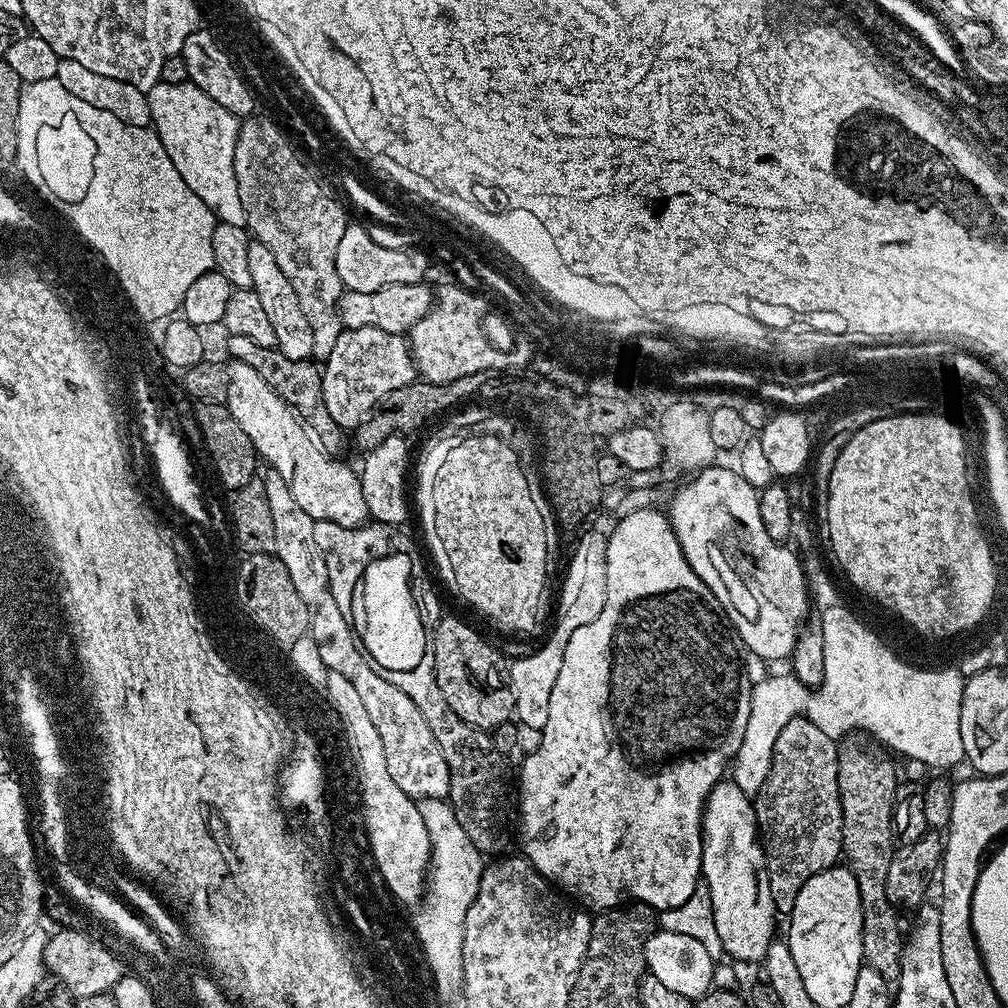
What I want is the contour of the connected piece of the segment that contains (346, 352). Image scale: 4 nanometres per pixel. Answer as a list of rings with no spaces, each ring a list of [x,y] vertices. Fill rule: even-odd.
[[[374,326],[344,328],[338,342],[334,345],[334,350],[330,350],[327,360],[322,364],[322,398],[326,406],[326,414],[334,418],[334,422],[340,429],[355,430],[376,409],[380,400],[386,398],[386,394],[413,383],[417,376],[412,350],[401,333],[378,330]]]

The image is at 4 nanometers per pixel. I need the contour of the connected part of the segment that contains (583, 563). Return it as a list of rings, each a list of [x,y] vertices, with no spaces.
[[[588,532],[576,544],[576,553],[568,564],[568,573],[564,576],[564,589],[560,592],[560,609],[556,612],[556,629],[548,636],[548,641],[537,652],[524,656],[521,660],[512,660],[508,673],[512,683],[512,693],[516,710],[515,719],[525,729],[542,730],[546,726],[546,718],[550,718],[550,694],[554,690],[554,682],[558,682],[558,673],[562,670],[562,654],[566,654],[566,642],[570,642],[570,634],[578,630],[578,626],[586,626],[602,614],[602,606],[606,606],[606,550],[608,536],[599,536],[596,532]]]

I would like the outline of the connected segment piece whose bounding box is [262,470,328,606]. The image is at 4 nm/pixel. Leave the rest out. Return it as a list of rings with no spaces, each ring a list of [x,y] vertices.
[[[271,470],[265,471],[262,479],[266,486],[266,498],[270,502],[270,515],[274,517],[274,538],[276,551],[274,555],[286,566],[290,573],[290,582],[294,582],[294,590],[302,594],[302,598],[309,604],[315,605],[328,592],[328,567],[324,561],[322,550],[318,550],[318,542],[314,542],[314,526],[316,521],[306,514],[294,502],[294,494],[290,494],[290,486],[282,482],[282,474]]]

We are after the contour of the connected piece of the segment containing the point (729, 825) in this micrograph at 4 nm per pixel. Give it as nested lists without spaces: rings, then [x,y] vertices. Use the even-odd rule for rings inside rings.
[[[731,778],[719,780],[714,790],[708,792],[702,831],[702,884],[710,894],[714,926],[718,926],[718,938],[724,951],[736,962],[745,960],[752,964],[755,960],[756,963],[763,961],[777,935],[778,913],[774,898],[770,898],[768,863],[758,835],[755,803]]]

